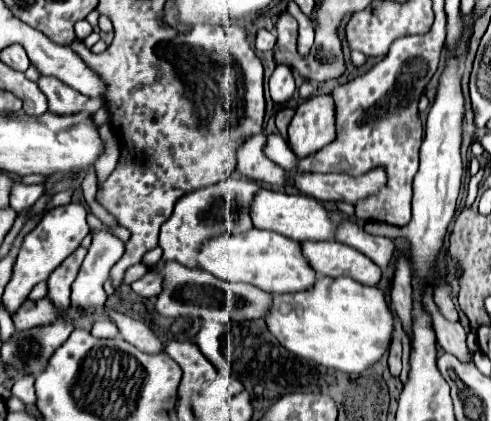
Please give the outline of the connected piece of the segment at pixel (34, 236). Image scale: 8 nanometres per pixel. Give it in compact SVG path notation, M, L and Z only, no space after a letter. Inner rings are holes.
M70 202L66 206L60 206L60 208L50 210L42 218L42 222L24 238L24 244L22 244L20 254L18 254L16 264L14 264L12 278L6 284L6 290L2 294L2 306L4 306L4 310L10 316L16 314L16 308L20 308L20 304L24 304L24 300L28 298L32 286L38 284L38 282L42 282L42 280L48 280L50 272L56 266L60 266L62 260L66 256L70 256L80 246L80 242L84 240L84 236L90 232L88 222L86 222L86 216L88 216L88 212L86 212L84 204Z

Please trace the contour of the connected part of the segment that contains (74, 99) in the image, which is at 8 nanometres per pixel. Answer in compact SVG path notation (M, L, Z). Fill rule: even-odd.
M42 76L38 80L38 86L48 98L48 112L56 112L56 114L64 114L64 116L70 116L76 112L94 114L103 105L101 99L84 96L56 78L44 78Z

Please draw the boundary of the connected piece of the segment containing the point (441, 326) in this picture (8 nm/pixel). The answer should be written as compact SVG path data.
M428 290L424 294L424 308L432 316L432 324L434 324L434 332L436 332L438 344L448 354L458 356L460 362L470 362L472 352L470 352L468 344L466 344L466 332L464 332L462 324L460 322L450 322L438 312L438 308L436 308L436 304L432 300L432 290Z

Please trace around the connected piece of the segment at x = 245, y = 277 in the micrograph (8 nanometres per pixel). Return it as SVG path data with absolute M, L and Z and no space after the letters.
M256 228L240 232L240 236L228 236L228 232L224 232L224 236L214 236L212 240L206 240L200 250L200 270L206 270L226 282L252 284L270 294L302 292L314 284L314 272L304 260L298 242Z

